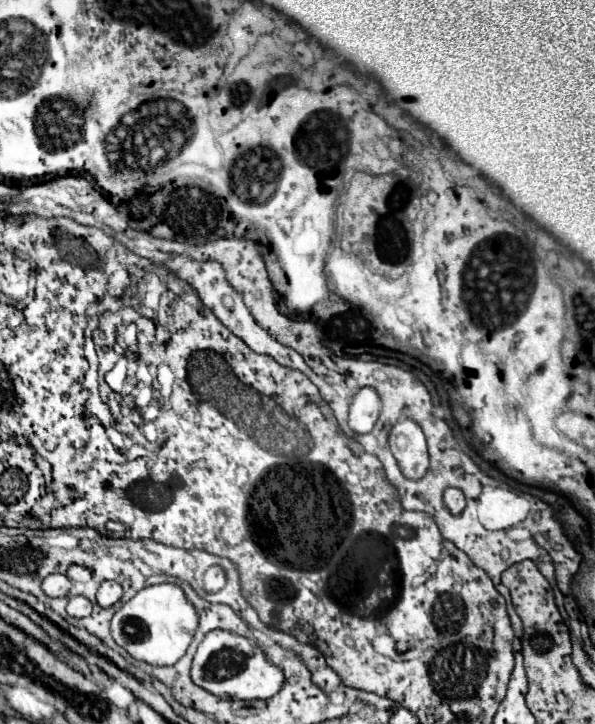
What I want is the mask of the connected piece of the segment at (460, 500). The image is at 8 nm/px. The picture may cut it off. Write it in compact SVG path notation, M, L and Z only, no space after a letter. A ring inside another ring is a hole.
M446 488L444 490L444 504L448 506L448 510L452 514L460 514L464 510L464 506L466 506L462 490L458 490L458 488Z

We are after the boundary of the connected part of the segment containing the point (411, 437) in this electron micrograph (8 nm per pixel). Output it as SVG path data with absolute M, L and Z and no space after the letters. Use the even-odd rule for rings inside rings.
M400 420L390 430L390 450L406 478L418 480L428 470L428 448L422 428L414 420Z

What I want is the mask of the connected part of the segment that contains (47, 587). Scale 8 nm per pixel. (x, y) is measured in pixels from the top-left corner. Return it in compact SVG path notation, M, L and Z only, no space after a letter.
M50 574L42 582L42 590L48 596L68 596L72 582L64 574Z

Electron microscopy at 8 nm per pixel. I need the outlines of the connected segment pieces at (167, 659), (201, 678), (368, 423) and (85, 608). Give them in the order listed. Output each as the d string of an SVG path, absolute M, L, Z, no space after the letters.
M154 584L142 588L134 598L130 598L112 618L112 638L122 646L132 658L154 664L154 666L172 666L178 662L198 628L198 612L186 598L184 590L178 584Z
M212 630L206 634L198 646L192 662L192 680L200 688L230 700L258 700L270 698L284 686L284 672L272 664L252 640L230 632L230 630Z
M362 388L350 402L350 428L356 434L366 434L374 428L380 416L380 396L374 388Z
M72 596L68 600L68 606L66 606L68 614L74 616L74 618L84 618L84 616L90 616L92 612L92 602L86 598L86 596Z

